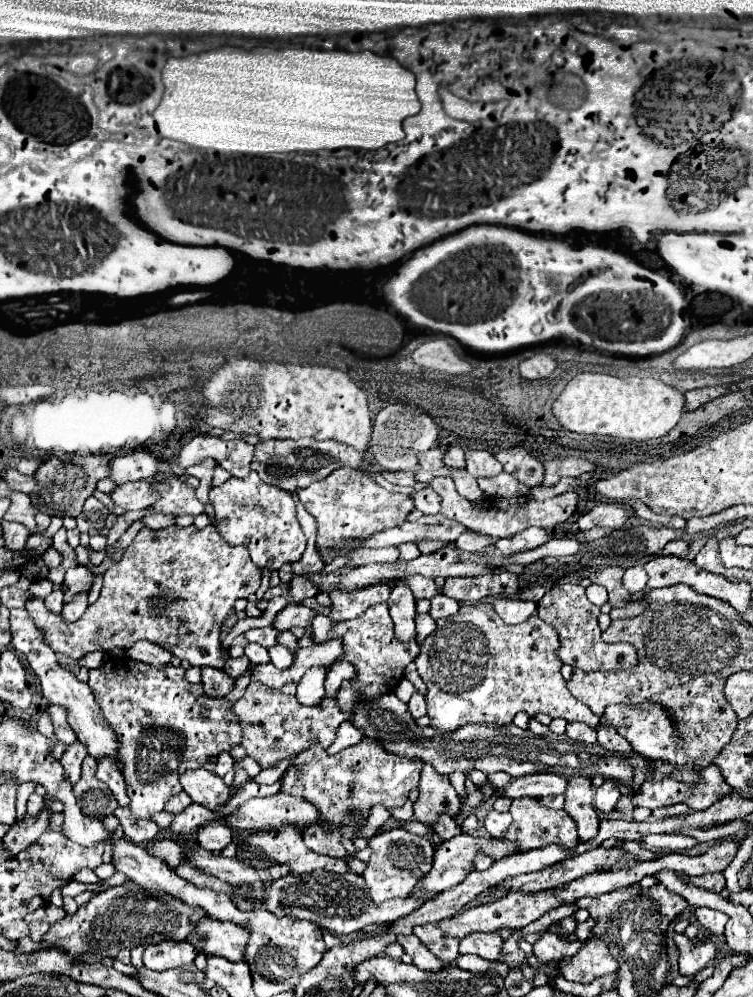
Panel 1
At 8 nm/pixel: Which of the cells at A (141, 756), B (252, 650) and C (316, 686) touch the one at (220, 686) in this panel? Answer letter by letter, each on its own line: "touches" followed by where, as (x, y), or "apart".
A: touches (209, 695)
B: apart
C: apart

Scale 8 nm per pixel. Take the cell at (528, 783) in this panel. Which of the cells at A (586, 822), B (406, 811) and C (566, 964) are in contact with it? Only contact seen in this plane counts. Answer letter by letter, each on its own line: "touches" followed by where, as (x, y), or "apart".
A: touches (566, 786)
B: apart
C: apart

